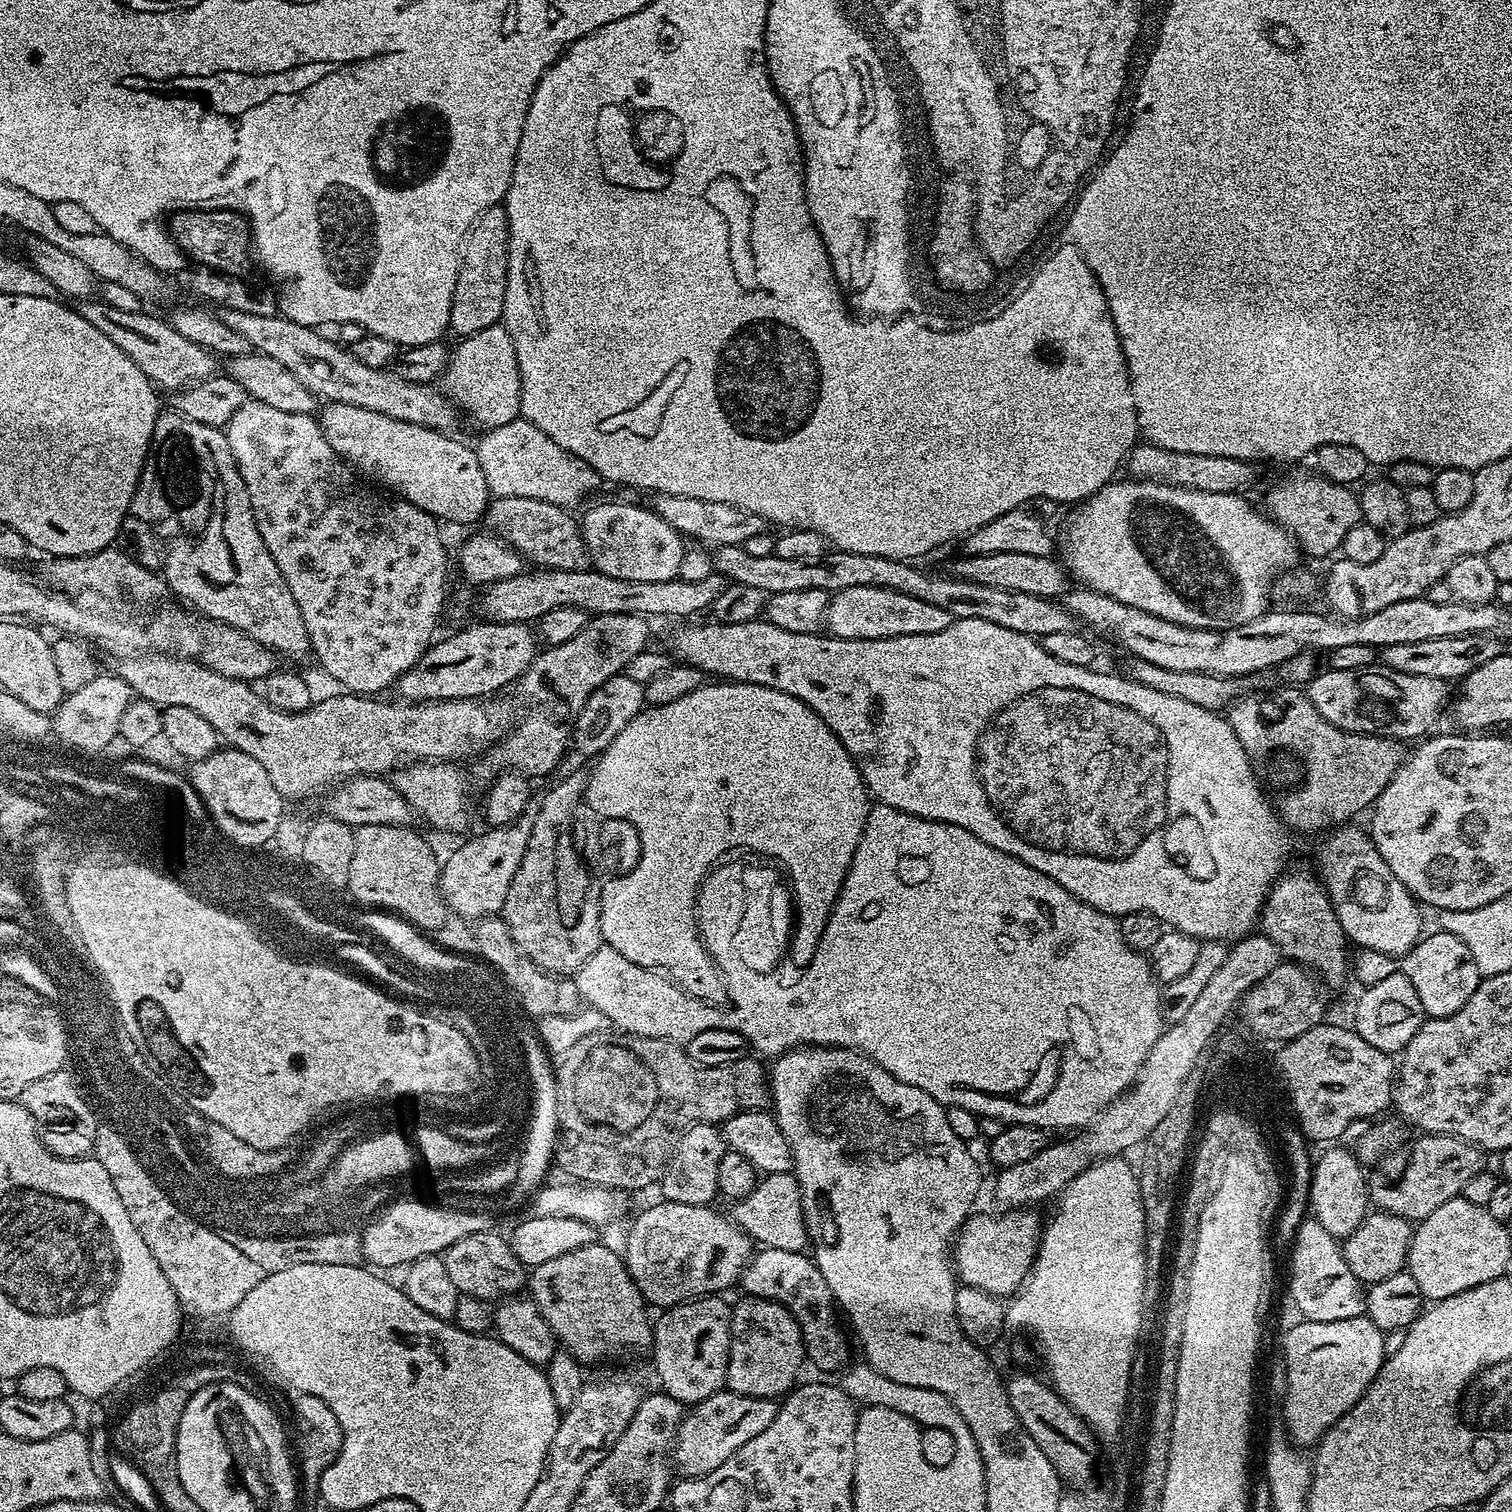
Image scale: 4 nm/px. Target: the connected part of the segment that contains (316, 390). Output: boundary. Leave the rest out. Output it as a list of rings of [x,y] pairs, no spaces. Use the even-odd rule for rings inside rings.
[[[223,308],[219,317],[230,330],[236,330],[252,345],[253,351],[270,356],[282,363],[298,377],[301,384],[313,395],[327,403],[342,401],[350,406],[366,406],[366,410],[378,410],[378,414],[390,414],[402,422],[414,422],[418,426],[451,429],[457,411],[439,387],[432,384],[403,381],[392,370],[371,368],[366,362],[358,362],[351,351],[337,341],[322,336],[315,327],[286,319],[282,314],[249,314],[244,310]]]

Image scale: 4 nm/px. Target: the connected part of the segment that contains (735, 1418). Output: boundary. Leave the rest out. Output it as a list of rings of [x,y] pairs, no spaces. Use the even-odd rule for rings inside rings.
[[[727,1390],[710,1394],[710,1398],[691,1405],[680,1422],[678,1439],[674,1444],[675,1471],[681,1477],[691,1478],[710,1474],[710,1470],[718,1470],[718,1466],[722,1466],[730,1454],[742,1450],[750,1438],[758,1438],[758,1434],[762,1434],[762,1430],[774,1422],[777,1407],[775,1399],[754,1398]]]

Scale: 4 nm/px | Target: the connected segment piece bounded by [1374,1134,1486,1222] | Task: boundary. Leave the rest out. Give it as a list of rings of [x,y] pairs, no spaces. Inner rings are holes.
[[[1420,1134],[1417,1137],[1417,1140],[1412,1144],[1412,1149],[1408,1152],[1408,1161],[1404,1164],[1404,1173],[1393,1184],[1384,1184],[1377,1192],[1376,1189],[1374,1192],[1374,1204],[1377,1209],[1413,1222],[1425,1220],[1427,1216],[1434,1214],[1434,1210],[1438,1210],[1438,1206],[1442,1206],[1442,1202],[1450,1202],[1450,1198],[1461,1195],[1466,1182],[1470,1182],[1470,1178],[1474,1178],[1474,1174],[1483,1172],[1486,1168],[1486,1164],[1484,1164],[1485,1153],[1475,1144],[1459,1140],[1457,1136]]]

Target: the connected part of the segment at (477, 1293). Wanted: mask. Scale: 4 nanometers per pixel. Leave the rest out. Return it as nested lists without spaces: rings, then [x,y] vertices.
[[[496,1230],[466,1234],[466,1238],[458,1238],[458,1242],[451,1244],[442,1253],[450,1279],[454,1286],[460,1289],[465,1296],[473,1296],[479,1300],[499,1302],[507,1297],[515,1296],[526,1284],[526,1269],[514,1254],[503,1235],[499,1236]]]

